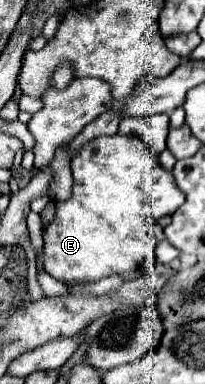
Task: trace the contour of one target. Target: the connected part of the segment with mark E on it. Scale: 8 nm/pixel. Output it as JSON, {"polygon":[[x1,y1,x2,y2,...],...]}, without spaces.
{"polygon":[[134,135,88,141,72,159,72,177,72,197,56,201,54,219,44,235,44,269,50,267,52,277,68,285,140,267,159,243,150,227,159,225,160,217,172,215,184,203,172,173,164,171,142,139]]}

